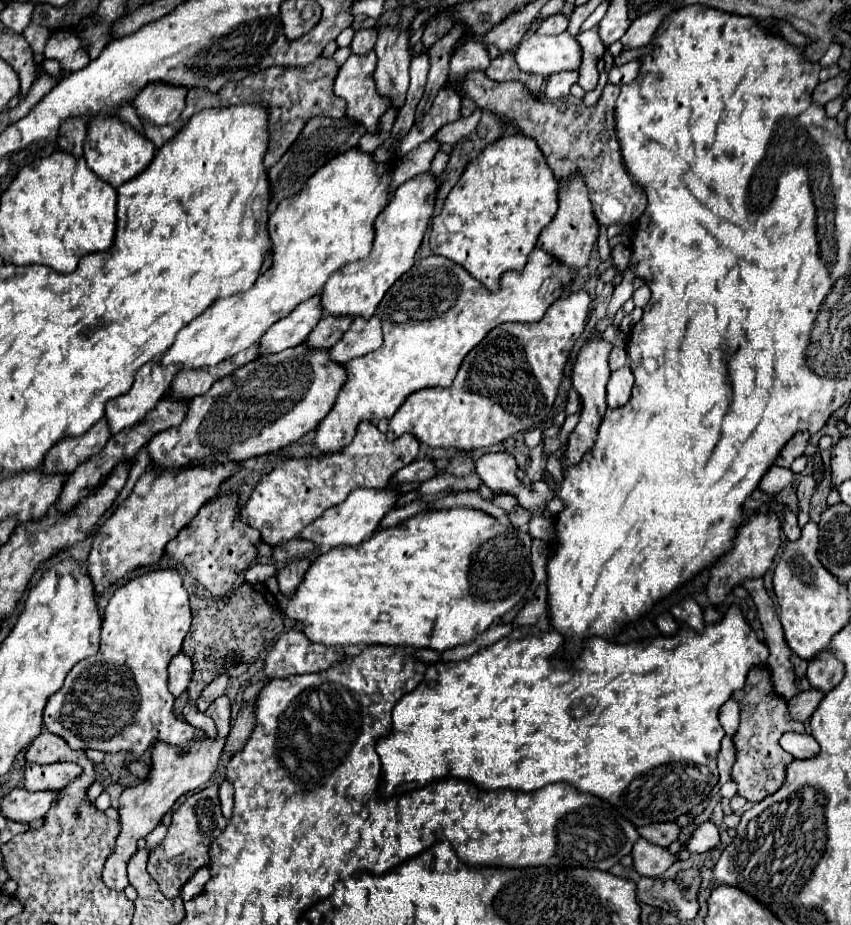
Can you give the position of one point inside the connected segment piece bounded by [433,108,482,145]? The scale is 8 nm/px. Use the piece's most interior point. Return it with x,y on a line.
452,133

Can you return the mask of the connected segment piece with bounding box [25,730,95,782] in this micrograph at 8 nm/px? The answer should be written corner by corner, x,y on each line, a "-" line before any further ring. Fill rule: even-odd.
43,730
27,748
25,754
27,762
33,764
53,764
53,762
77,762
83,768
83,778
89,782
93,782
95,774
93,774
93,762
85,756
85,752
75,752
71,750
65,740
61,740
59,736
53,736
51,732

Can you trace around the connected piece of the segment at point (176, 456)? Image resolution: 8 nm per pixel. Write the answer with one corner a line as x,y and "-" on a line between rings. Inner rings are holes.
257,344
239,352
233,360
217,364
217,368
177,372
167,396
173,400
193,400
189,402
185,420
177,428
159,432
147,444
153,468
171,470
243,462
261,454
277,452
317,428
333,408
335,396
345,382
345,368
333,364
327,350
309,350
305,344
287,348
281,354
255,358

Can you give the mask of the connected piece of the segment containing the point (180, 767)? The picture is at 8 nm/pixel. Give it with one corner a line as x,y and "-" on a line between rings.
219,696
217,700
211,702
211,706
205,712
207,716
213,718
219,730
219,738
215,742
207,740
205,744
197,744
193,752
177,752
177,748
169,748
169,744
157,744
157,748
151,750
153,756
153,772
149,774
147,780
143,780
137,786
125,788
123,794
119,796
119,824
121,824
121,834
117,836
117,846
113,854
107,858
105,868
103,868
103,882
106,886
123,891
129,884
127,876
127,862
137,850
137,840
147,836
159,822
161,818
173,808
179,796
187,794
189,790
197,790
209,782
221,762
221,752
227,740
227,734
231,730
231,702
227,696

